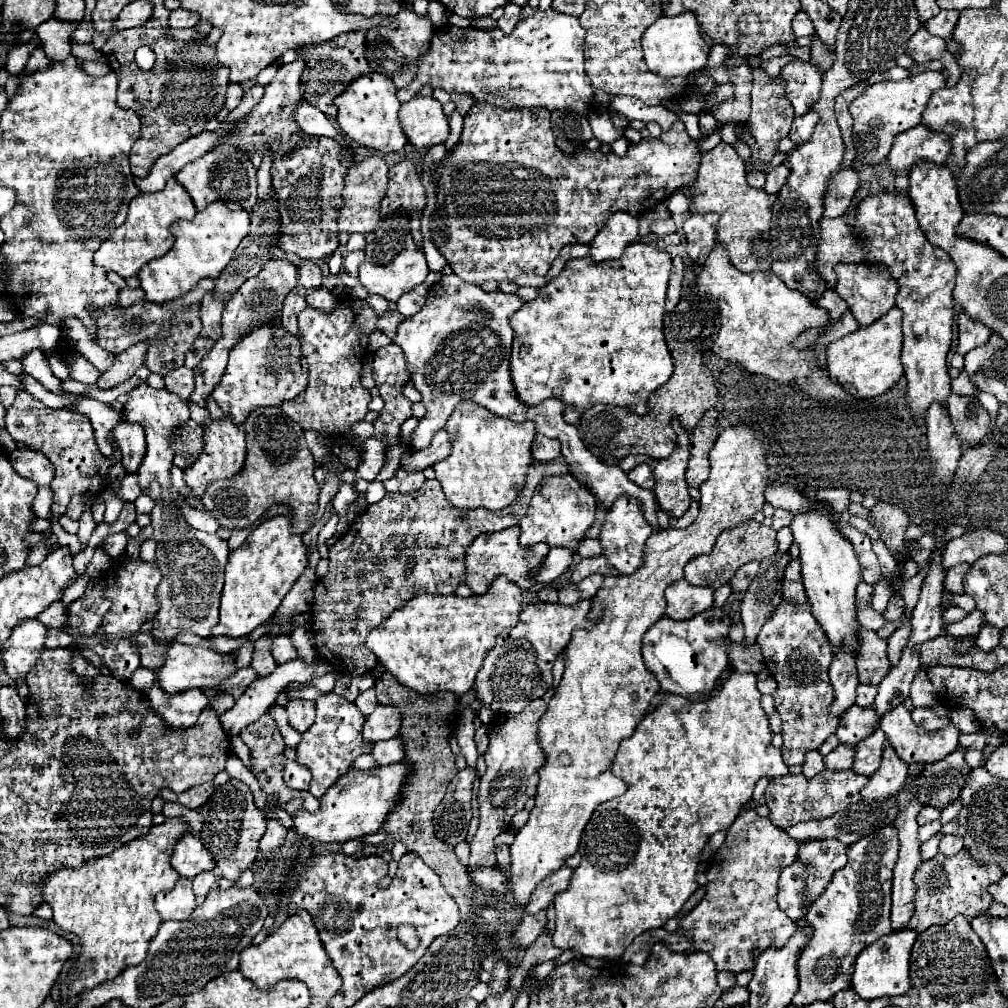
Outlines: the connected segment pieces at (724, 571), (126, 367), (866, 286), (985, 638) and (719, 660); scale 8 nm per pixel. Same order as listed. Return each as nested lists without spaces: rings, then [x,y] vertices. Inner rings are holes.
[[[745,519],[741,523],[737,523],[737,527],[727,529],[719,535],[713,551],[709,555],[699,555],[693,557],[687,565],[685,565],[685,579],[691,585],[701,585],[701,587],[713,587],[719,589],[721,585],[729,583],[731,577],[735,575],[735,571],[755,559],[765,559],[769,555],[773,555],[777,551],[777,541],[775,541],[775,529],[767,527],[763,523],[757,523],[755,519]]]
[[[137,343],[133,347],[129,347],[127,351],[119,353],[113,361],[113,365],[99,377],[97,387],[99,389],[113,389],[117,385],[121,385],[123,381],[127,381],[129,377],[135,375],[135,371],[145,363],[145,343]]]
[[[851,263],[851,265],[837,265],[835,273],[837,273],[835,291],[847,301],[849,309],[853,311],[861,327],[869,327],[879,317],[883,317],[891,307],[895,307],[895,295],[899,291],[899,285],[889,277],[889,271],[879,267],[867,267],[865,263]]]
[[[985,625],[977,637],[977,647],[981,651],[991,651],[999,645],[999,635],[1001,635],[1001,629],[993,627],[993,625]]]
[[[707,609],[687,621],[659,619],[643,637],[643,659],[645,667],[659,679],[661,691],[687,699],[707,699],[715,689],[719,673],[729,667],[729,625],[731,619],[723,609]]]

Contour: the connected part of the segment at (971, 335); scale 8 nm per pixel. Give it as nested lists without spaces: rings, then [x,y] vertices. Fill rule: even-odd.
[[[965,311],[959,313],[959,343],[957,353],[965,355],[967,351],[981,347],[989,341],[991,331],[983,323],[977,323],[977,319],[971,319]]]

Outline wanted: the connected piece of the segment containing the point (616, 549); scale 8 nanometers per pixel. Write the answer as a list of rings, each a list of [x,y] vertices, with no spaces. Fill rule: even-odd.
[[[619,497],[607,511],[607,517],[605,517],[605,521],[601,525],[601,533],[599,533],[599,543],[603,547],[603,555],[607,557],[607,563],[625,575],[629,575],[631,571],[641,567],[643,565],[643,547],[651,533],[653,533],[653,529],[643,519],[637,499]]]

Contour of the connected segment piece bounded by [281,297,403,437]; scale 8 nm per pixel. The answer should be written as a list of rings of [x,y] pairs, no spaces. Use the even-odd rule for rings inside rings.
[[[353,297],[343,299],[341,305],[331,313],[323,313],[323,311],[309,309],[309,307],[303,309],[299,313],[299,329],[301,329],[301,351],[303,351],[303,357],[307,359],[307,365],[309,365],[309,385],[299,399],[285,401],[281,405],[281,411],[287,417],[291,417],[295,423],[299,423],[303,429],[313,429],[317,433],[329,433],[335,437],[349,433],[351,425],[361,421],[363,415],[369,411],[367,405],[371,401],[371,393],[361,385],[361,363],[363,363],[365,347],[369,343],[369,335],[373,331],[381,329],[387,337],[395,339],[401,319],[403,319],[403,315],[397,311],[393,311],[393,313],[387,311],[383,317],[377,317],[375,311],[367,305],[367,301],[353,299]]]

